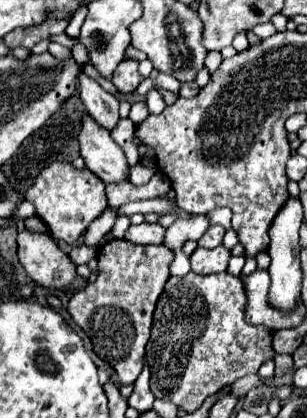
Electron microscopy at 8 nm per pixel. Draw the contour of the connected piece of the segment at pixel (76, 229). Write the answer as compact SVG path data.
M54 163L44 169L28 189L26 199L34 203L36 215L46 223L56 241L74 245L88 225L108 207L104 183L88 169L74 169L70 163Z

